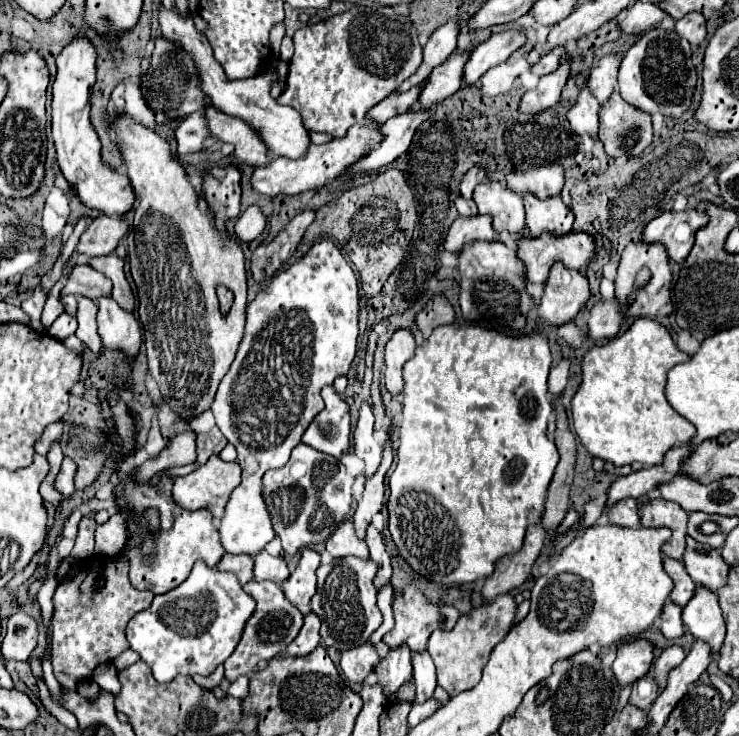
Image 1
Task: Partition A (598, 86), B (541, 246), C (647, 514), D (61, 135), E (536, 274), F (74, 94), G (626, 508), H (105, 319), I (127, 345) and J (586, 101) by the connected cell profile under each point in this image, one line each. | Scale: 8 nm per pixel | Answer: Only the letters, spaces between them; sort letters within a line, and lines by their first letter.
A
B E
C
D F
G
H I
J

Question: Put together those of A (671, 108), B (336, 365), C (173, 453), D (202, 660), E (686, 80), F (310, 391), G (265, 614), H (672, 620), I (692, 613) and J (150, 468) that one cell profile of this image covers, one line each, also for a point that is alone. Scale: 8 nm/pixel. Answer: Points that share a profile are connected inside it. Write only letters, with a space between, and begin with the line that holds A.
A E
B F
C J
D
G
H
I

